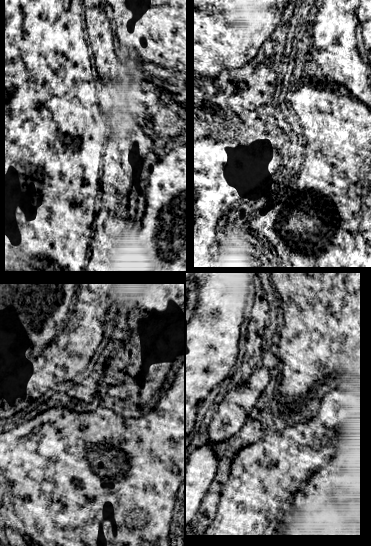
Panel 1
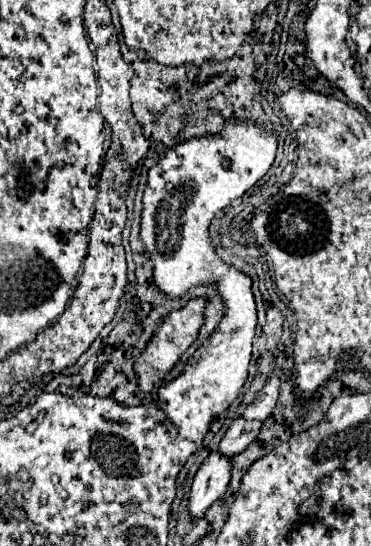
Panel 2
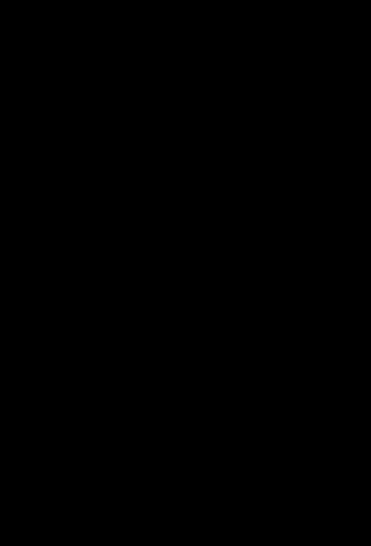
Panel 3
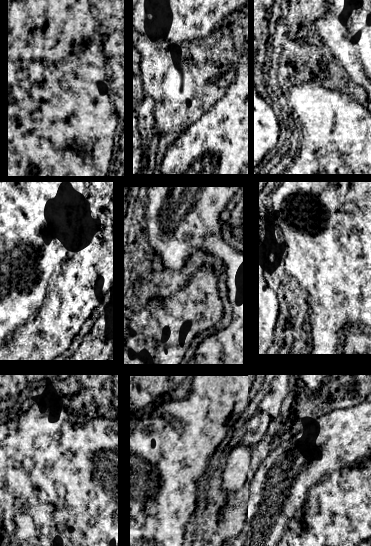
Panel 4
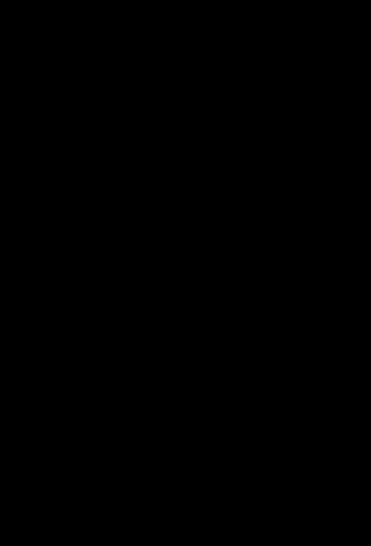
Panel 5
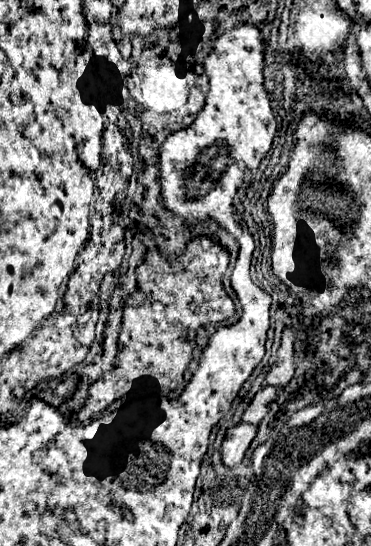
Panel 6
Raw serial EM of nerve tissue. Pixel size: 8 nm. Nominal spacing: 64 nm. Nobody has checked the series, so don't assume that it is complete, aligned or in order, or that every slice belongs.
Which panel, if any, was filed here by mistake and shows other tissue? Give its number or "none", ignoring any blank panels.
none

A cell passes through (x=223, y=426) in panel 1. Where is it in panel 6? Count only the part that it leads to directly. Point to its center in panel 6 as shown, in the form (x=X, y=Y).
(x=261, y=405)

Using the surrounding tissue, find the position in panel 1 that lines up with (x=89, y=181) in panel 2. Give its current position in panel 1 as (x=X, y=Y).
(x=93, y=177)

